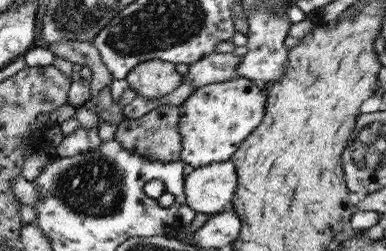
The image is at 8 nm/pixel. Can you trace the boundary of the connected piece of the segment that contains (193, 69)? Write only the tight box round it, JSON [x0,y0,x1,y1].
[185,52,241,88]

